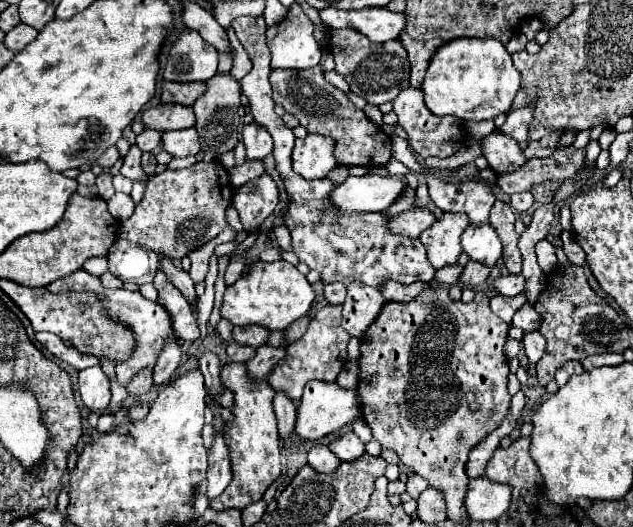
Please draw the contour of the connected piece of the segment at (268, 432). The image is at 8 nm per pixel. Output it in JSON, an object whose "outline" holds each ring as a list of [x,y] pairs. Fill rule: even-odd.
{"outline":[[[231,362],[225,364],[221,370],[221,384],[223,384],[223,388],[233,392],[233,408],[231,408],[233,420],[225,422],[225,426],[223,426],[225,442],[229,448],[233,480],[225,488],[225,492],[217,498],[217,502],[211,502],[211,508],[243,510],[249,504],[261,500],[265,490],[281,474],[279,434],[277,434],[277,422],[275,422],[275,412],[273,412],[275,390],[267,382],[251,382],[249,384],[249,380],[245,378],[245,366],[237,366]]]}

